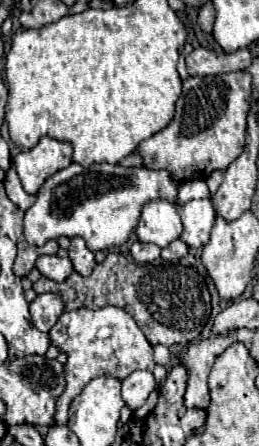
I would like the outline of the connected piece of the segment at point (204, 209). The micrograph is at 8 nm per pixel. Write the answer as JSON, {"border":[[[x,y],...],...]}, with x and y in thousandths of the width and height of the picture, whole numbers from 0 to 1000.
{"border":[[[745,446],[691,464],[707,522],[699,536],[730,554],[784,554],[807,540],[807,522],[830,496],[830,464],[815,446]]]}

